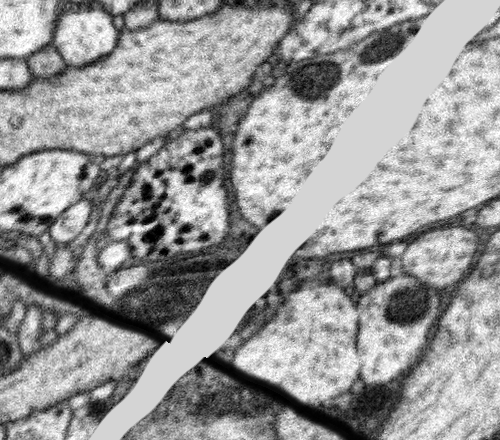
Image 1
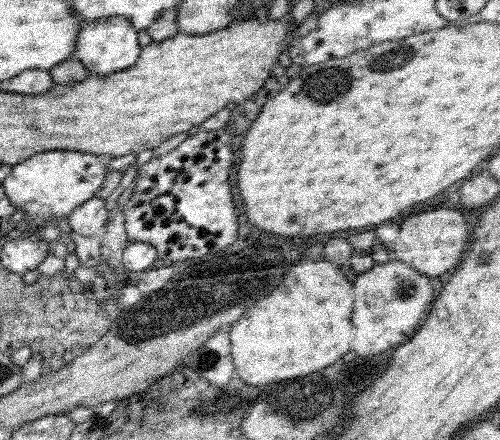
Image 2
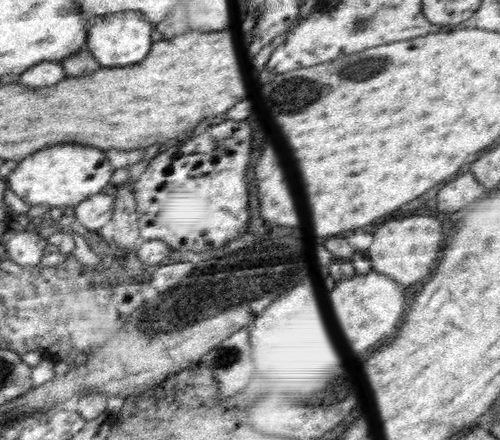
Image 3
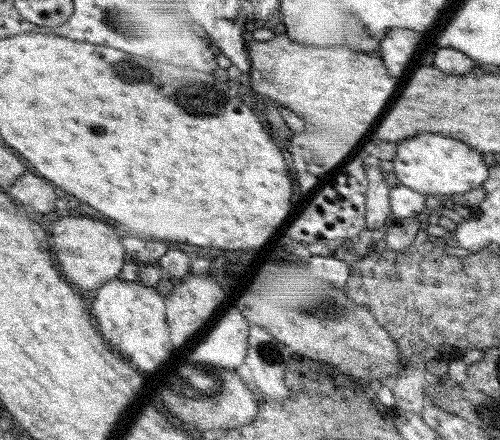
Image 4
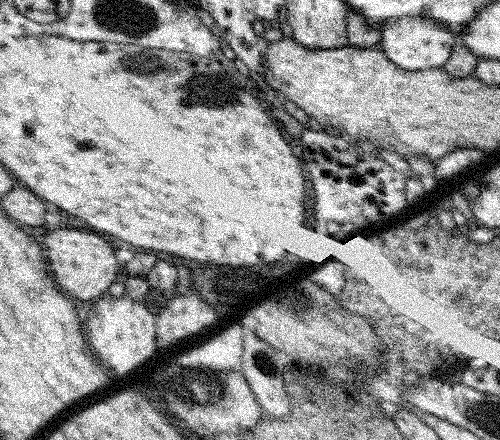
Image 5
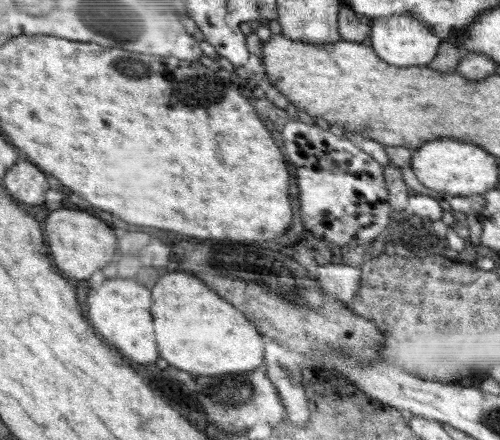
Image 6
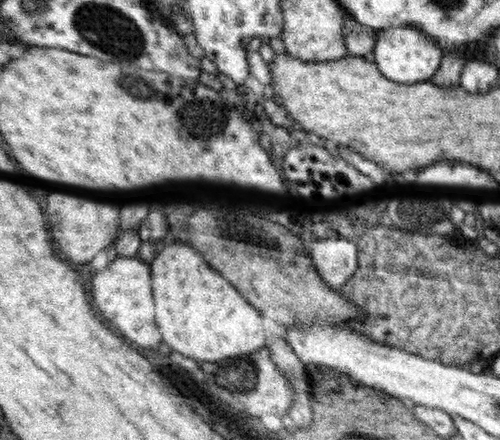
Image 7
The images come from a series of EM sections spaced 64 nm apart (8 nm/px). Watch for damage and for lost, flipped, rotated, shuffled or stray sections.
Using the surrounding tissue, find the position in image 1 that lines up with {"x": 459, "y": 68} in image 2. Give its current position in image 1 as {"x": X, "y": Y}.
{"x": 479, "y": 91}

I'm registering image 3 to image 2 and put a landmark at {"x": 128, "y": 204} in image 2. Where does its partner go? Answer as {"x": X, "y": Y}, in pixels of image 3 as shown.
{"x": 142, "y": 200}

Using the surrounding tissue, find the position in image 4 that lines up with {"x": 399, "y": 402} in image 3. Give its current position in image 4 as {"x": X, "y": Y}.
{"x": 102, "y": 413}

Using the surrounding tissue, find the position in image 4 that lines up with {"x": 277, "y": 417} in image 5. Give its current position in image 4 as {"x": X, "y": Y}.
{"x": 280, "y": 406}

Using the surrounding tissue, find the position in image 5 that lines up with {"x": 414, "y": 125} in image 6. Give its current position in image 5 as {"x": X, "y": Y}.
{"x": 437, "y": 130}

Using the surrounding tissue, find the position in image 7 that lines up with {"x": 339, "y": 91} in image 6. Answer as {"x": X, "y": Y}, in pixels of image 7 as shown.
{"x": 339, "y": 110}

